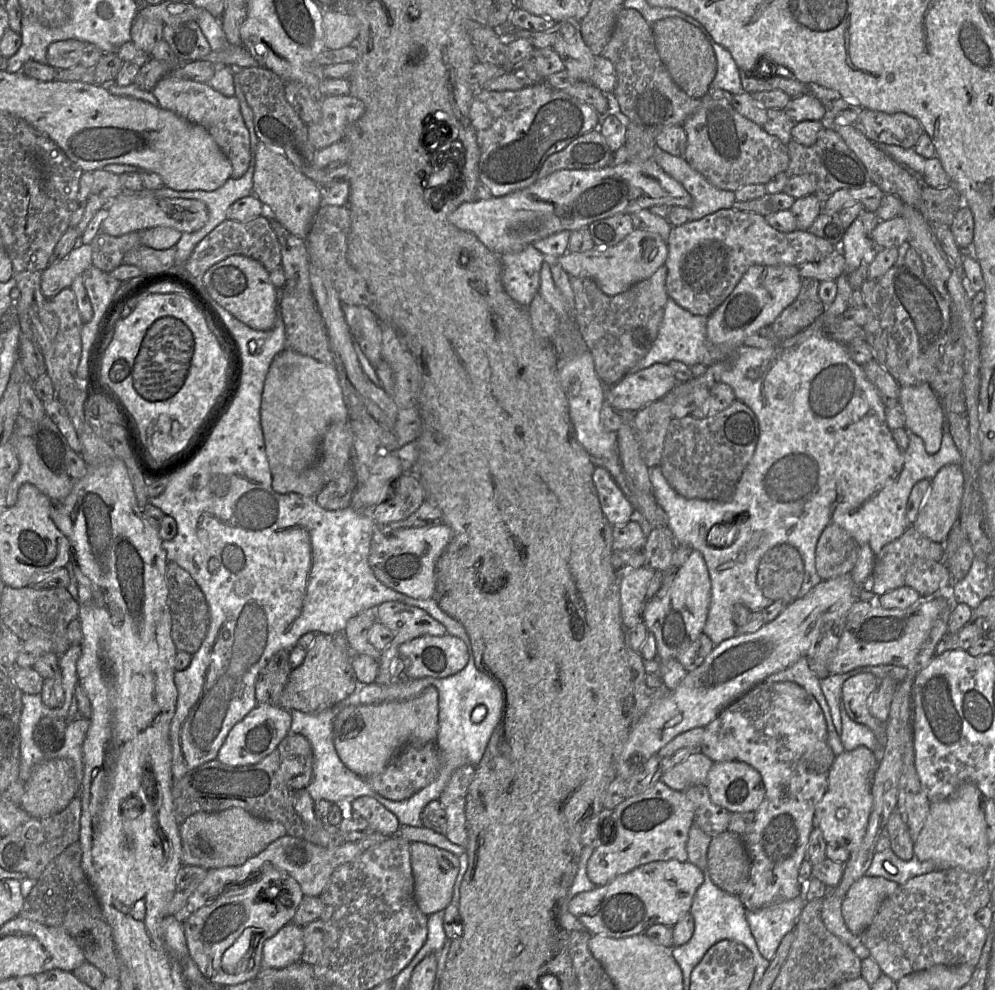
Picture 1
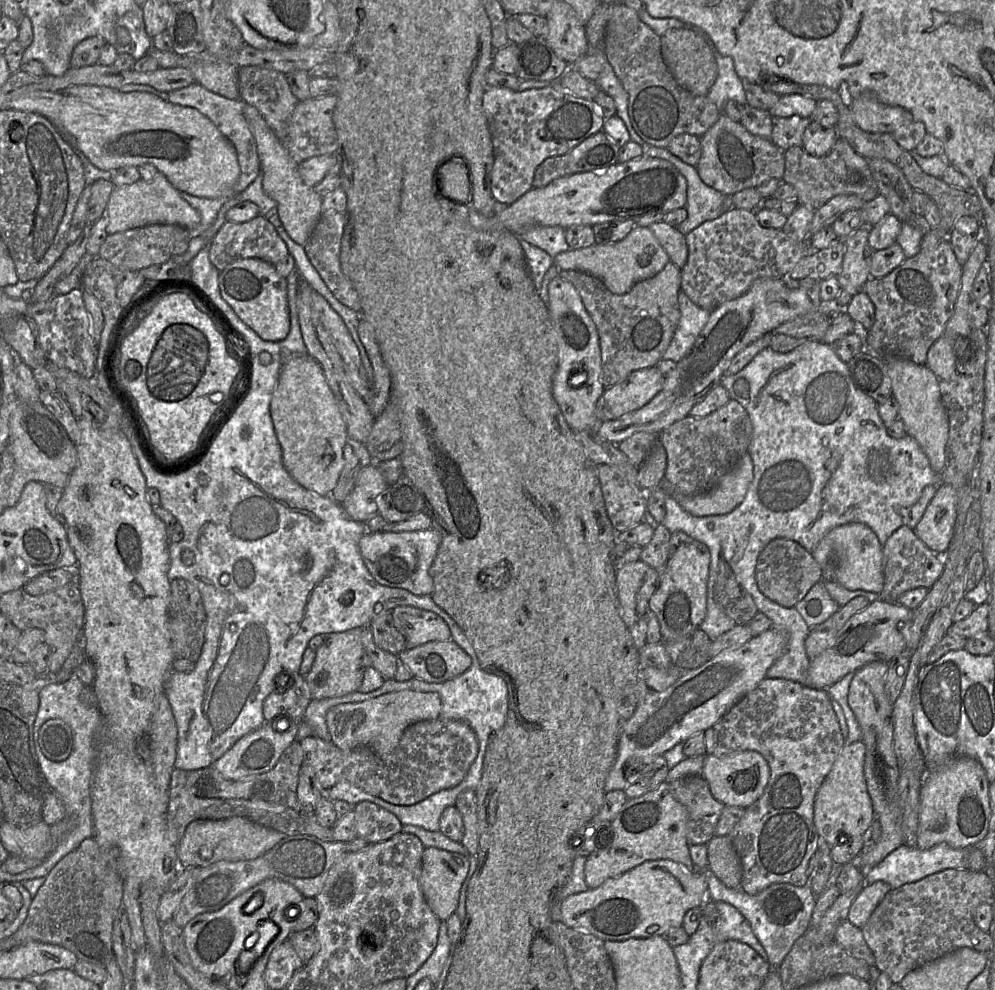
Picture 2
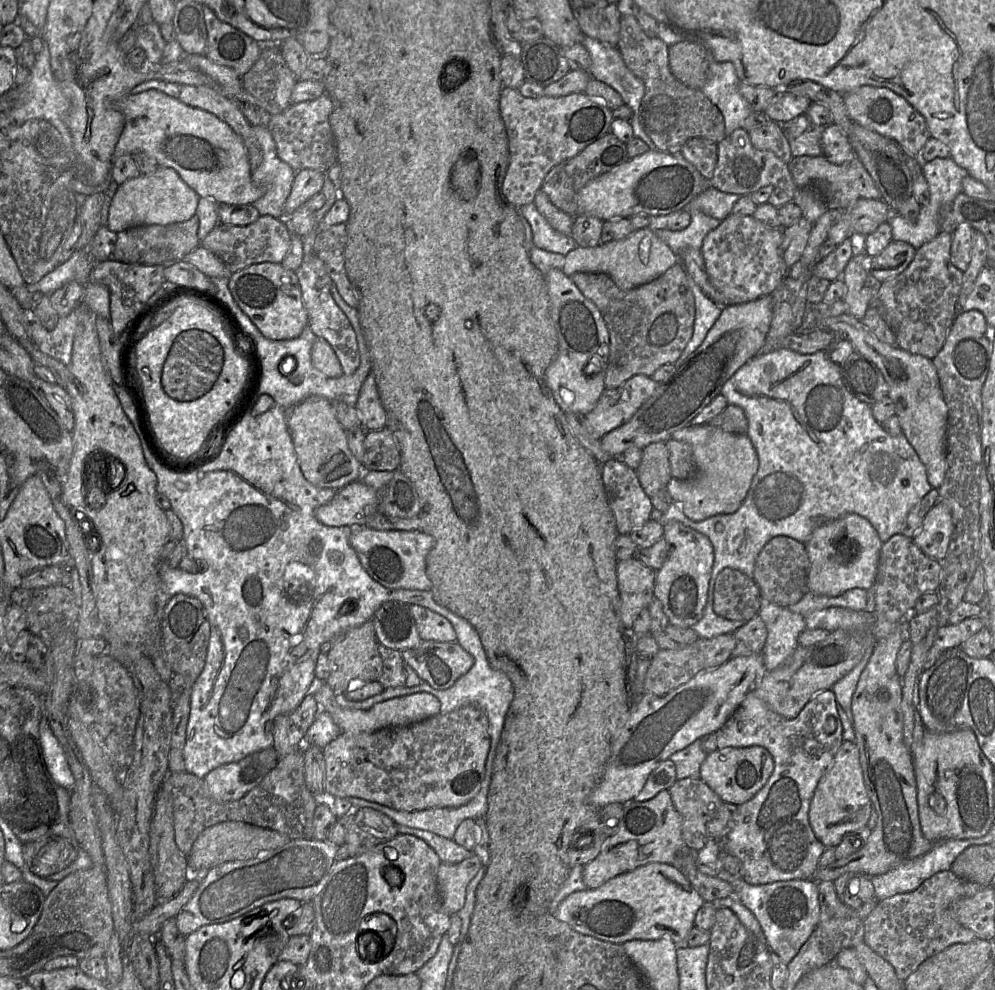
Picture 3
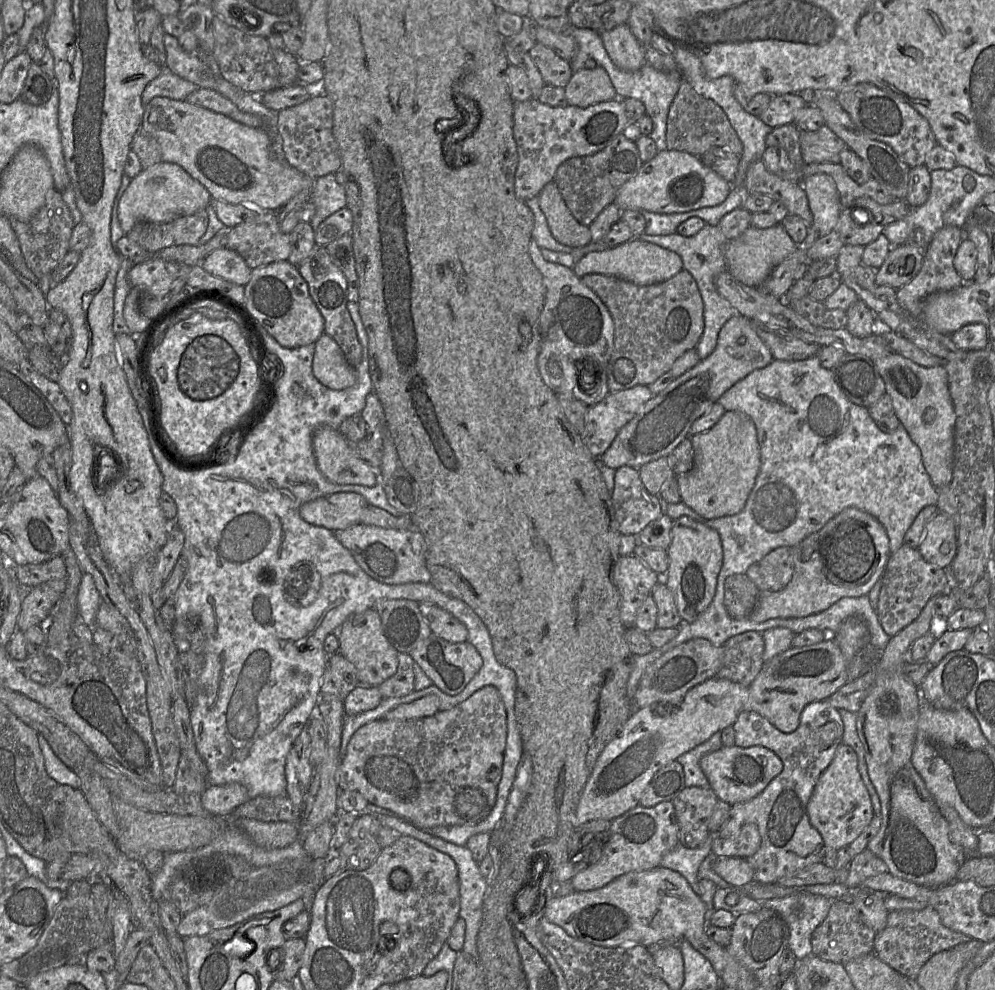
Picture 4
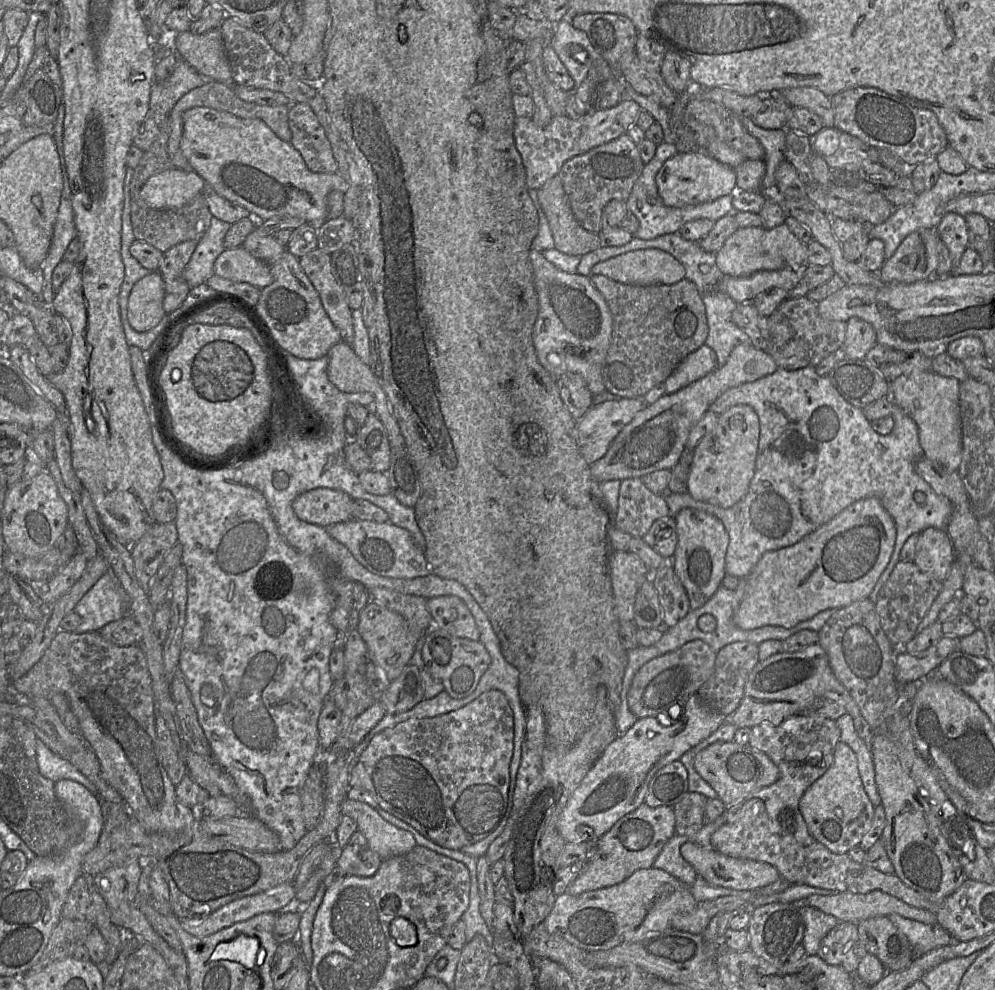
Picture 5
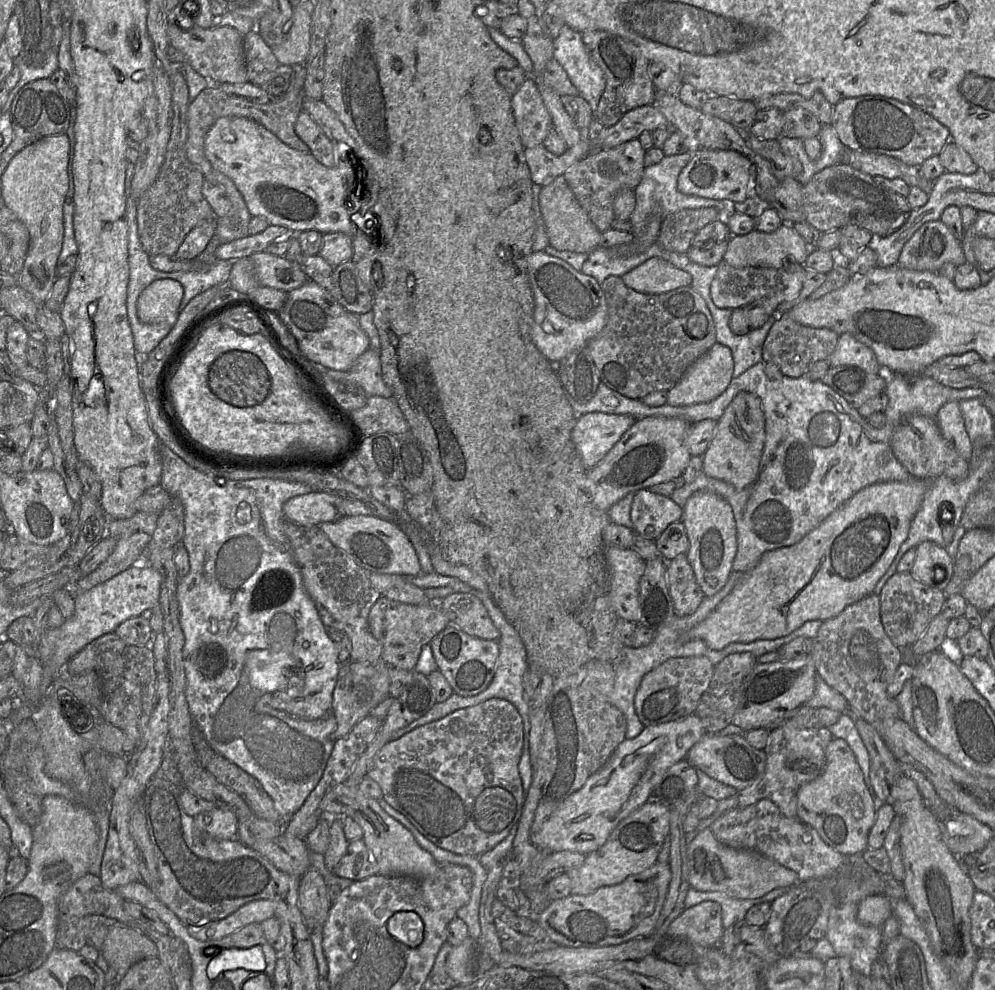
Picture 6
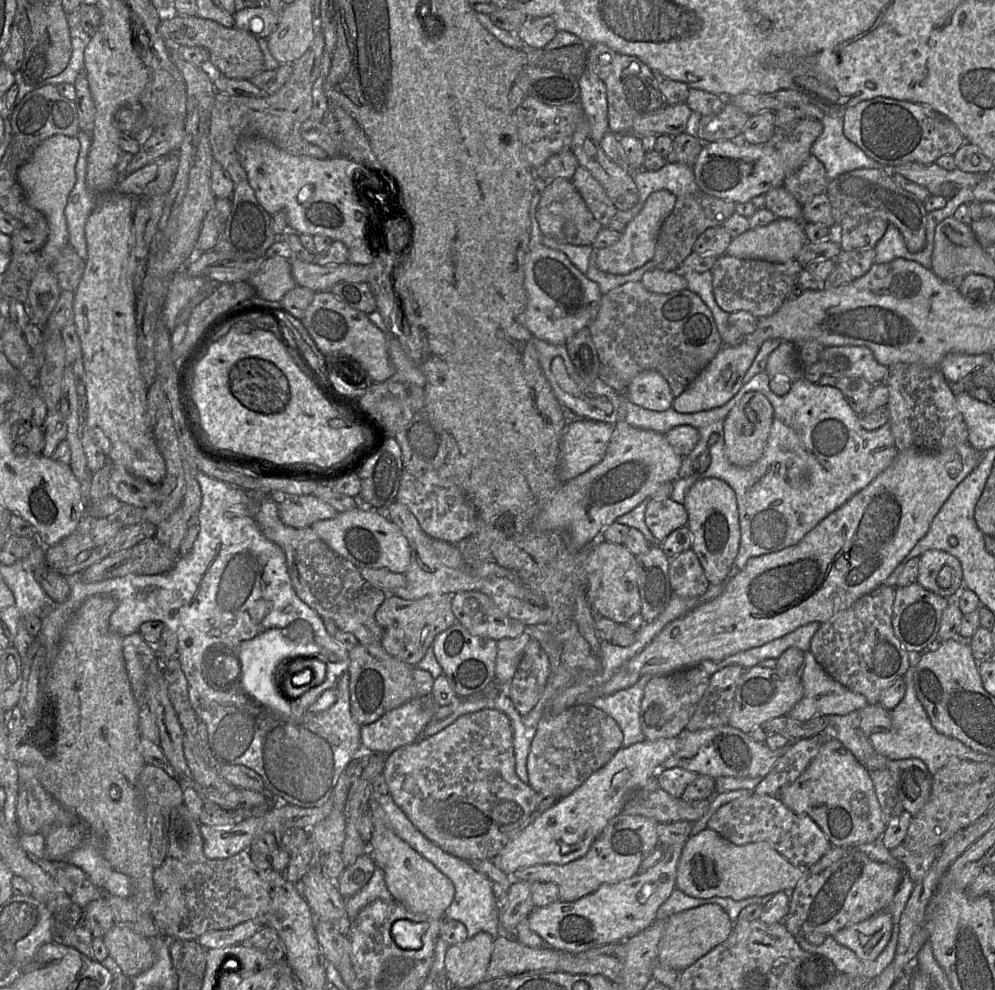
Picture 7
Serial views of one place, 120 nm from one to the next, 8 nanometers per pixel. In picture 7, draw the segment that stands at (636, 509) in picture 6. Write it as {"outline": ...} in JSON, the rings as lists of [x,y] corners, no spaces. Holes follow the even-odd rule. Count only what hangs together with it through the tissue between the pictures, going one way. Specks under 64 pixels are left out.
{"outline":[[[648,499],[645,510],[645,523],[658,544],[674,530],[686,526],[688,514],[683,506],[671,499]]]}

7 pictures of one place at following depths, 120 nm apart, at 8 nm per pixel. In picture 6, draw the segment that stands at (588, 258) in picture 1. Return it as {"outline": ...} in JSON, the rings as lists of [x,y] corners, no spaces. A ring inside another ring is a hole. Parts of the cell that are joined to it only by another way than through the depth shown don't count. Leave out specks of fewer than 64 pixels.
{"outline":[[[652,257],[621,276],[624,284],[640,293],[661,294],[683,286],[690,286],[690,274],[668,261]]]}

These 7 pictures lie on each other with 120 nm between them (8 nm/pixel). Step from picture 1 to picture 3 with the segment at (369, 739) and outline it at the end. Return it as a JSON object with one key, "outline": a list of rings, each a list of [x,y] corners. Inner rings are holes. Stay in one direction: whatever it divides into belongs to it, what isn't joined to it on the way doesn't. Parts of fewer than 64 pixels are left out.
{"outline":[[[316,681],[311,692],[319,705],[327,712],[334,723],[340,728],[341,733],[366,733],[387,727],[402,727],[420,722],[440,713],[440,702],[432,694],[418,692],[410,695],[391,698],[375,704],[367,710],[350,709],[339,705],[335,700],[336,693],[325,681]]]}

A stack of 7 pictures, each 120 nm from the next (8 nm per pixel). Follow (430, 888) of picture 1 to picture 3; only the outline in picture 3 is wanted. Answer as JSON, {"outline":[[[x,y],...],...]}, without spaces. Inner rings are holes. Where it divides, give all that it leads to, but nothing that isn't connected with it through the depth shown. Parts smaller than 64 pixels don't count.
{"outline":[[[474,854],[460,863],[439,865],[438,890],[443,907],[450,916],[464,906],[466,888],[482,866],[482,861]]]}

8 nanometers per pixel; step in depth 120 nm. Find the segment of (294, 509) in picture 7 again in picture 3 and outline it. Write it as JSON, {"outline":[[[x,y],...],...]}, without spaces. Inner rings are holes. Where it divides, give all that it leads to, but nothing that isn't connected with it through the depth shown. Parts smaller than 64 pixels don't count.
{"outline":[[[356,480],[338,490],[329,503],[317,508],[315,517],[330,527],[367,527],[369,518],[377,513],[378,501],[375,490]]]}

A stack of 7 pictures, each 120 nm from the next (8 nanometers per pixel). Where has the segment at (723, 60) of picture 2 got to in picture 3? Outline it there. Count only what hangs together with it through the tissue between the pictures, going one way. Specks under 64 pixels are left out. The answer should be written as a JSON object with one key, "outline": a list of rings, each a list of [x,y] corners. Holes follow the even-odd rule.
{"outline":[[[708,50],[708,79],[701,92],[721,111],[726,136],[742,128],[752,108],[739,91],[741,83],[732,62],[717,62]]]}

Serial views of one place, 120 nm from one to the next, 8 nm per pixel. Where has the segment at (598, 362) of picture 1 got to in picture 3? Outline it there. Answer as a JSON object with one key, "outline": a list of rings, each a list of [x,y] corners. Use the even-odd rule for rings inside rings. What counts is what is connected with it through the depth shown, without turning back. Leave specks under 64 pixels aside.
{"outline":[[[680,262],[655,280],[631,290],[619,288],[605,273],[576,272],[570,276],[582,294],[597,306],[609,331],[609,355],[605,376],[607,389],[616,388],[635,375],[652,376],[659,367],[673,364],[680,357],[693,335],[695,321],[695,299],[687,276]]]}

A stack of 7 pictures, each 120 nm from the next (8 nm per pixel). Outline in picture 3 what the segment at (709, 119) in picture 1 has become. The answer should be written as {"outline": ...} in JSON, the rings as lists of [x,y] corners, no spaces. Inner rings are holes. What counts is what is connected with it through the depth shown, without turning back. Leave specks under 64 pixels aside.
{"outline":[[[743,128],[734,130],[717,144],[717,164],[713,177],[708,185],[722,192],[749,195],[762,187],[773,186],[780,188],[790,195],[793,200],[798,190],[790,173],[788,164],[778,158],[773,152],[755,148],[748,132]]]}

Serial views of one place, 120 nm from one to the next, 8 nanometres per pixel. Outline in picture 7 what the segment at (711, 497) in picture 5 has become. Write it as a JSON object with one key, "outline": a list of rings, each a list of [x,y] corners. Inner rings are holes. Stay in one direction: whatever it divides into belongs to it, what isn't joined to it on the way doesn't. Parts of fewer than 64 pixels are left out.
{"outline":[[[757,391],[744,394],[741,400],[724,418],[723,439],[728,460],[739,467],[748,467],[761,456],[773,421],[773,407],[768,399]]]}

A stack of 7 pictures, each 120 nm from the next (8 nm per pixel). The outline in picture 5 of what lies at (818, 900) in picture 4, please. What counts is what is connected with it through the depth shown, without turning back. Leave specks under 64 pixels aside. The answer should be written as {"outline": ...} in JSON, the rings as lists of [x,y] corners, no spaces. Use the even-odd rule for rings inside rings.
{"outline":[[[801,905],[799,911],[804,921],[801,945],[804,946],[807,955],[816,955],[821,940],[839,921],[810,905]]]}

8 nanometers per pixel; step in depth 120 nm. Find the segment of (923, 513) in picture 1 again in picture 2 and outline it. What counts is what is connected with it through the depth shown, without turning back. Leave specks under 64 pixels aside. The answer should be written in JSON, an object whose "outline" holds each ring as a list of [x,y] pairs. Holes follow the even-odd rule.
{"outline":[[[941,483],[914,528],[919,539],[936,554],[944,554],[954,535],[958,495],[950,484]]]}

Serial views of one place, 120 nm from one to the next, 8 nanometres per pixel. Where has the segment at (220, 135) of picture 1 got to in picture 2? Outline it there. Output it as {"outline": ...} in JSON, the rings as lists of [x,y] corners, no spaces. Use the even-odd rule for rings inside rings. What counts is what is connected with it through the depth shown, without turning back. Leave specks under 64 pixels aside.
{"outline":[[[194,82],[191,85],[168,92],[167,100],[173,104],[192,107],[208,117],[234,146],[240,166],[235,194],[242,193],[260,174],[260,160],[256,141],[244,116],[245,103],[241,99],[228,99]]]}

